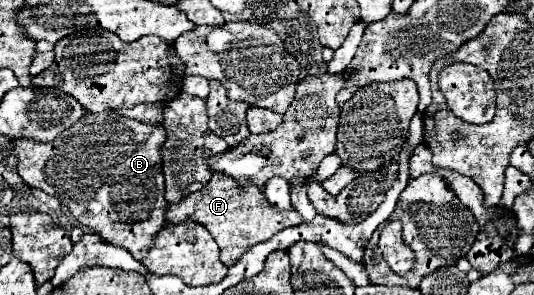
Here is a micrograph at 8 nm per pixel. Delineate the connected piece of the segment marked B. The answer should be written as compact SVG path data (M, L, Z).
M112 111L88 113L68 131L60 133L50 143L16 139L16 151L20 157L18 173L30 187L38 187L48 195L56 195L62 205L74 215L78 223L96 231L104 241L120 245L132 253L134 259L142 261L148 255L158 231L162 229L166 199L164 199L164 177L160 163L160 147L166 141L162 125L150 125L126 119Z

